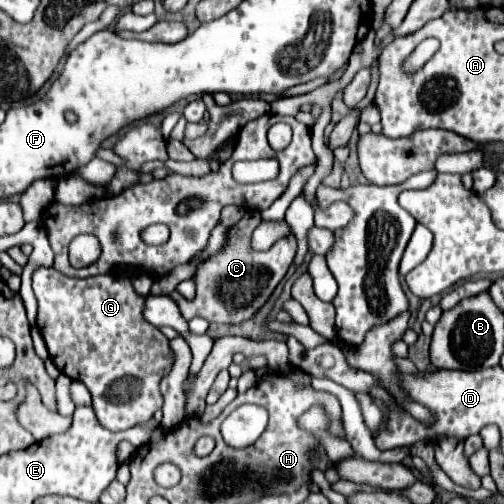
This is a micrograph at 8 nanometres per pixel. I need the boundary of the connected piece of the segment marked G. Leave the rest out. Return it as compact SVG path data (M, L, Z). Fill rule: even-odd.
M40 266L32 274L32 288L38 300L38 330L48 346L56 368L72 380L80 380L92 394L92 406L98 422L112 430L128 430L136 424L148 422L156 410L162 408L160 380L170 372L172 350L168 338L142 318L142 296L138 296L128 278L112 274L94 278L62 276L54 266Z

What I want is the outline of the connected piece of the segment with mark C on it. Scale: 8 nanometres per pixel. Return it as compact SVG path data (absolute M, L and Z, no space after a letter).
M234 224L230 230L228 246L214 258L206 260L198 266L198 272L194 276L196 282L196 298L192 302L184 300L180 294L176 294L176 304L184 316L184 320L190 320L194 316L202 316L208 322L216 324L238 324L244 320L250 320L258 308L264 306L264 302L270 298L278 282L284 278L286 270L290 268L296 252L296 238L294 234L288 234L286 238L278 240L270 250L266 252L252 252L250 250L250 224Z

